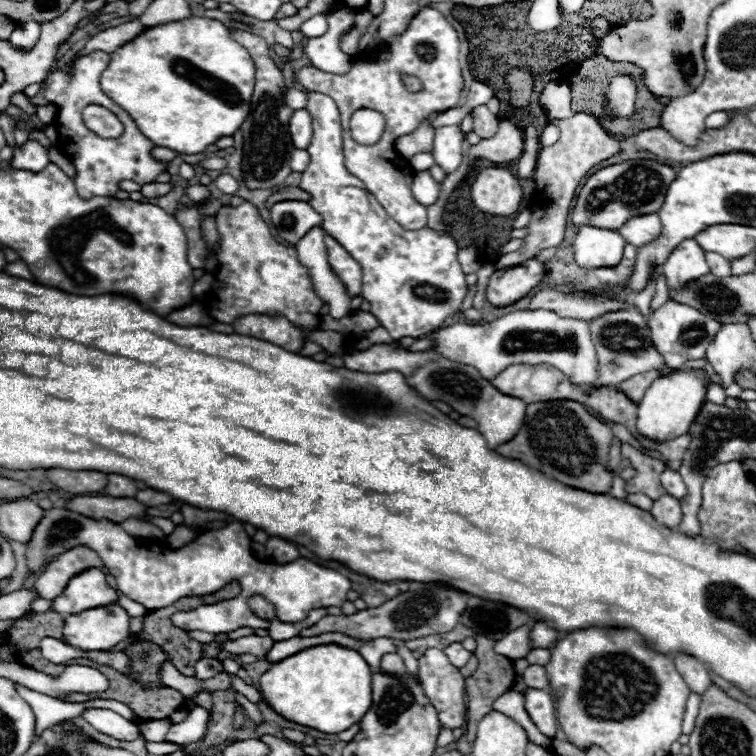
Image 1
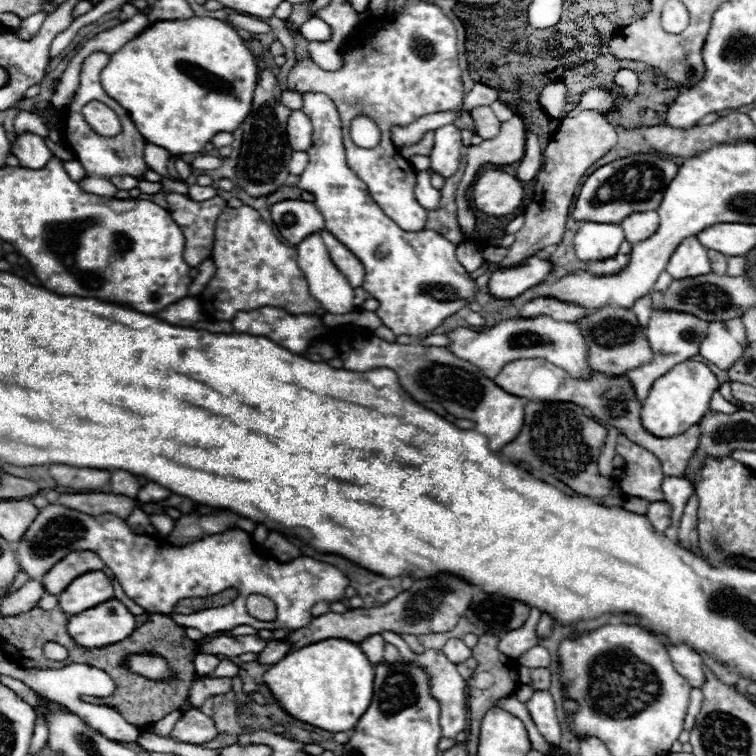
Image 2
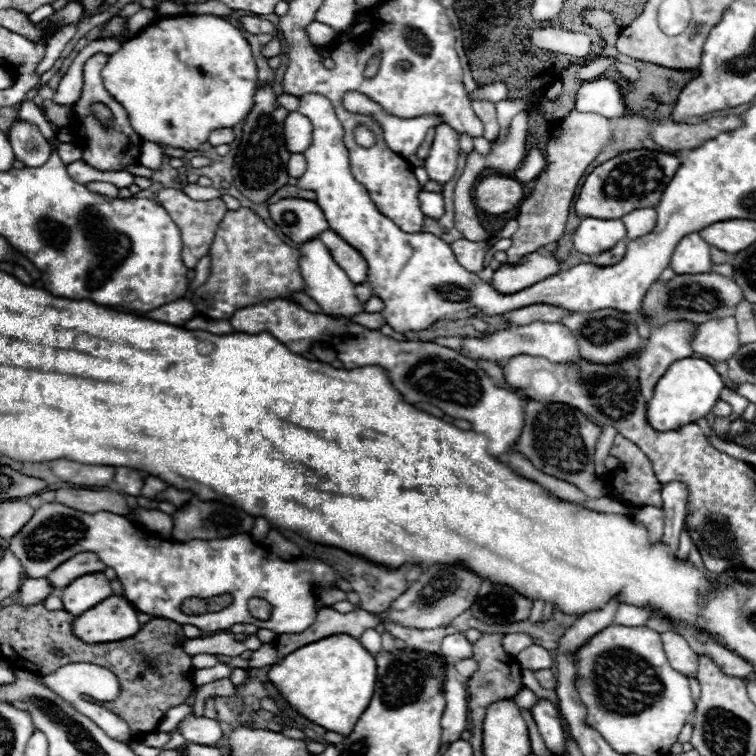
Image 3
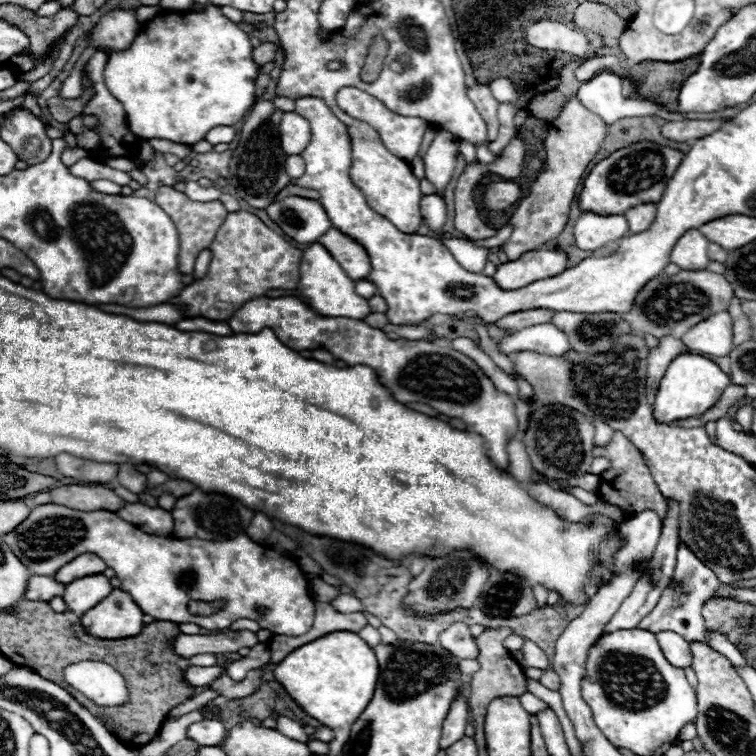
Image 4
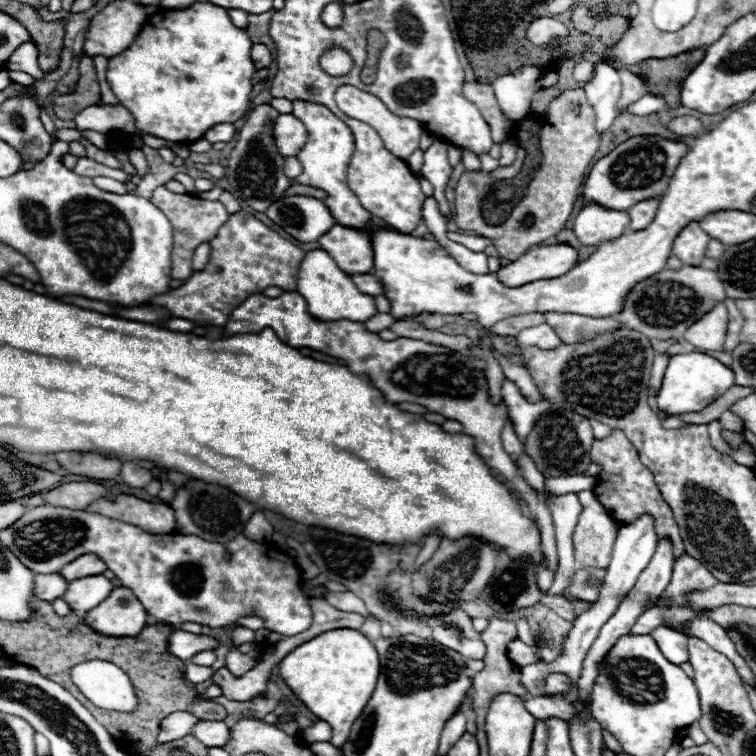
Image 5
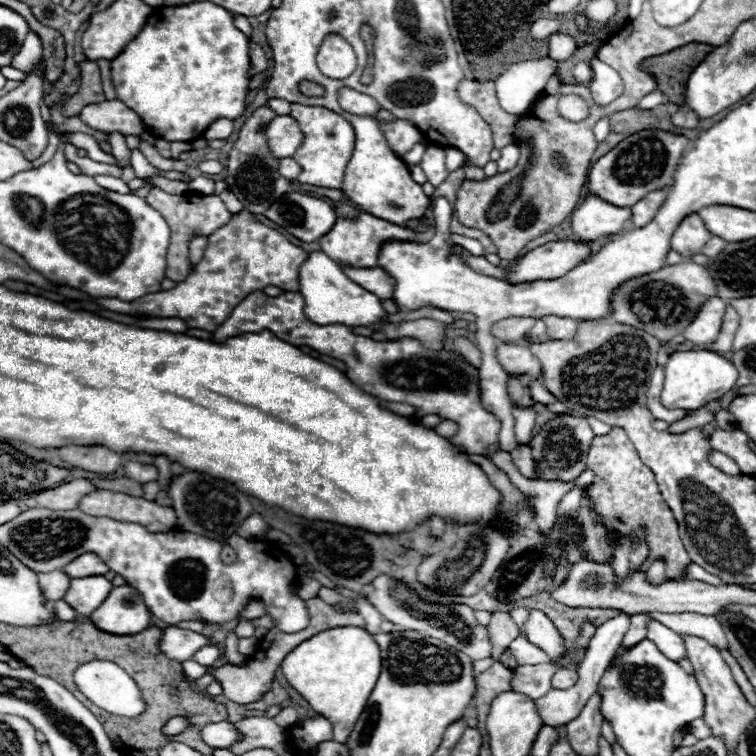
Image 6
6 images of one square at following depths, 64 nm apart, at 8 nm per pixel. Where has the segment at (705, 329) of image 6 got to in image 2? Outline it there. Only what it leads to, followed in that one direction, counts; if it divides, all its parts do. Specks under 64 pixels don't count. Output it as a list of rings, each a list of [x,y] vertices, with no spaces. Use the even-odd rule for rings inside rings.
[[[740,318],[712,322],[708,328],[708,336],[700,344],[700,356],[722,370],[728,370],[748,346],[744,334],[746,332]]]

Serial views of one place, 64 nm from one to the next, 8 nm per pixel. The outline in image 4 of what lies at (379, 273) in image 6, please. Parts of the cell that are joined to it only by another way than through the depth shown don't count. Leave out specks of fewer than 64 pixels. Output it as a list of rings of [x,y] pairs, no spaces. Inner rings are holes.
[[[364,278],[364,280],[356,280],[356,292],[358,292],[360,296],[372,298],[372,296],[376,294],[376,286],[374,286],[368,278]]]

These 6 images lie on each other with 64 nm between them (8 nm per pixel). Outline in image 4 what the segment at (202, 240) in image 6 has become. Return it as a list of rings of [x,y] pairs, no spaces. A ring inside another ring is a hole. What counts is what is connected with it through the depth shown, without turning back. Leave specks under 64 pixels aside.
[[[204,248],[200,254],[198,254],[198,258],[196,258],[196,266],[194,266],[194,276],[196,278],[202,278],[206,272],[208,272],[208,264],[210,264],[210,250],[208,248]]]

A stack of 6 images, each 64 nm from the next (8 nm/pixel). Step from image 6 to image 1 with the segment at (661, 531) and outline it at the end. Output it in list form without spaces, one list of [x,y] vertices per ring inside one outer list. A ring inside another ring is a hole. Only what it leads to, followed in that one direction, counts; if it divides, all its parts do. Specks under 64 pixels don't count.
[[[628,450],[628,460],[632,468],[636,470],[636,476],[626,480],[626,492],[628,494],[646,494],[652,500],[658,500],[664,496],[664,488],[660,484],[660,476],[664,472],[664,464],[648,454],[642,454],[640,450]]]

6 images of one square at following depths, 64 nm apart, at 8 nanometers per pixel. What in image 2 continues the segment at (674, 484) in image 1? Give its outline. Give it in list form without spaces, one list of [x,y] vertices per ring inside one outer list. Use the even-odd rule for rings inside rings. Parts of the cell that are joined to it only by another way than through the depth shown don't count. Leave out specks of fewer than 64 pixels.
[[[664,478],[662,492],[664,492],[664,500],[672,506],[672,524],[668,526],[668,530],[664,530],[664,534],[668,536],[668,540],[678,540],[680,518],[684,514],[684,506],[692,496],[692,486],[684,478]]]

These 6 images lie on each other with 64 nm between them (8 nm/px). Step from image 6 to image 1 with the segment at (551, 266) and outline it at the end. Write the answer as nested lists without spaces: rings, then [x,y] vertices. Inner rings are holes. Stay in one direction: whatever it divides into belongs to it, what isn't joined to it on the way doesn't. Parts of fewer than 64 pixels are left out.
[[[536,258],[512,268],[496,270],[488,280],[486,300],[494,306],[510,306],[516,300],[524,298],[534,286],[538,286],[544,274],[546,266]]]

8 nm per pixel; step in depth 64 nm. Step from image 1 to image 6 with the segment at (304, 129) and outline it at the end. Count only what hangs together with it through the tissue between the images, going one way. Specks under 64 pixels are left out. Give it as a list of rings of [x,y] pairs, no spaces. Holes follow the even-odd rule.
[[[276,116],[268,122],[268,128],[264,132],[268,136],[268,148],[272,152],[272,156],[276,156],[278,160],[282,158],[290,158],[298,146],[302,144],[302,132],[296,124],[296,120],[292,120],[290,116]]]

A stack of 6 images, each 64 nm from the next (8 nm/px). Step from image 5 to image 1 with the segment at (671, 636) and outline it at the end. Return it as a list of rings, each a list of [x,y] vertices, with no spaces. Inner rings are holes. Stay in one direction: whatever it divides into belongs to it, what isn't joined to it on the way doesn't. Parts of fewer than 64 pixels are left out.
[[[678,652],[672,656],[676,670],[680,672],[680,676],[686,680],[686,684],[690,686],[692,692],[704,694],[706,688],[712,684],[708,670],[704,668],[704,664],[700,660],[696,660],[694,656],[688,656],[684,652]]]

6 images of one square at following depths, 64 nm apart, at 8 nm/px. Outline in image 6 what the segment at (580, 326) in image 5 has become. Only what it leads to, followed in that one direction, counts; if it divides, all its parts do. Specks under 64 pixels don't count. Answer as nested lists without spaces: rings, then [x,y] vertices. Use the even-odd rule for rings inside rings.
[[[546,316],[546,326],[548,326],[548,336],[556,340],[566,340],[572,338],[576,332],[578,320],[572,318],[558,318],[558,316]]]

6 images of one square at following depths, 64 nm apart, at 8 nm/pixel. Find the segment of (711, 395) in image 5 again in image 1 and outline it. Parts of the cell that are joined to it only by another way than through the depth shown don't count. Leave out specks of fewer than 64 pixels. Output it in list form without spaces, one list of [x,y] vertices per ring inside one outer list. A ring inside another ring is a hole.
[[[684,368],[672,372],[672,376],[656,378],[638,404],[640,434],[646,438],[656,438],[660,442],[686,434],[706,400],[706,390],[710,382],[712,378],[704,370],[684,370]]]

